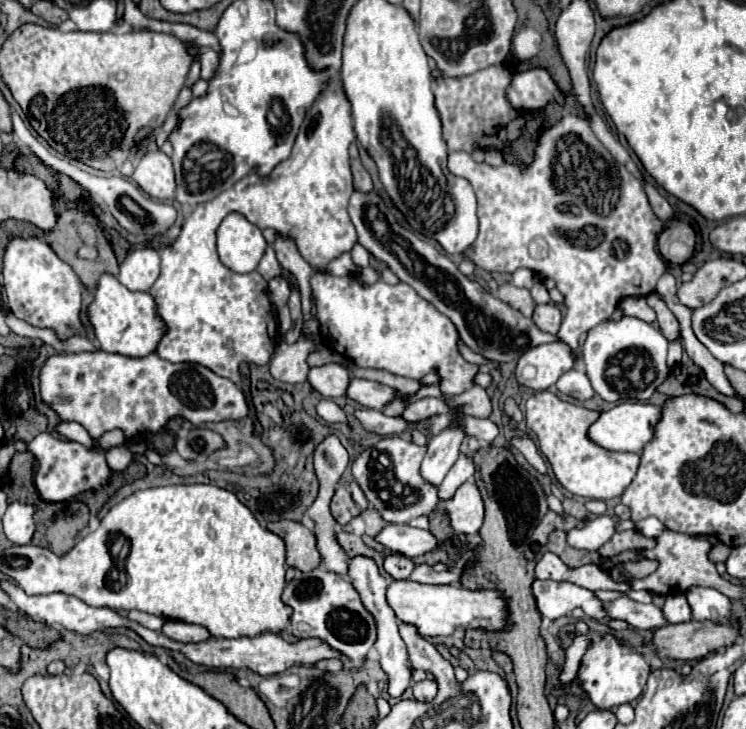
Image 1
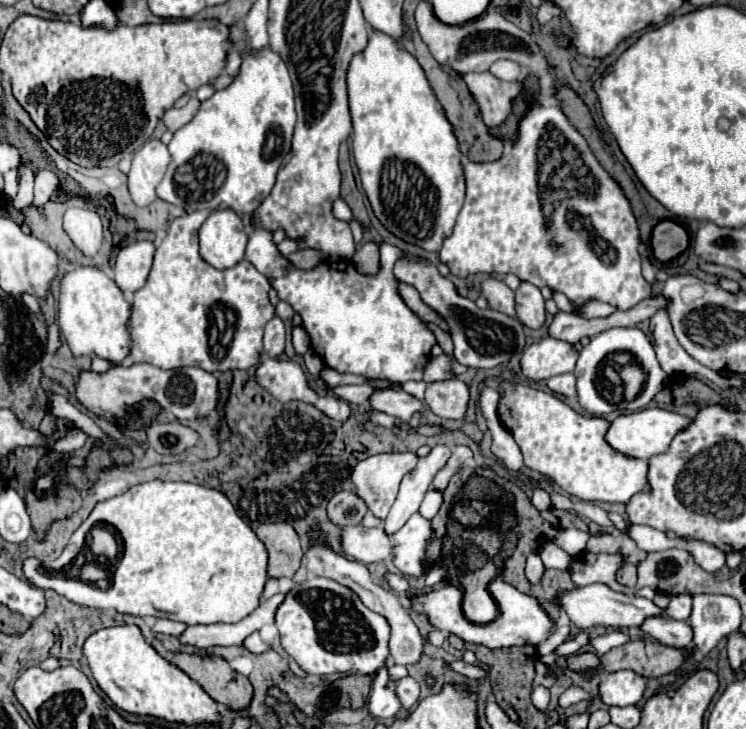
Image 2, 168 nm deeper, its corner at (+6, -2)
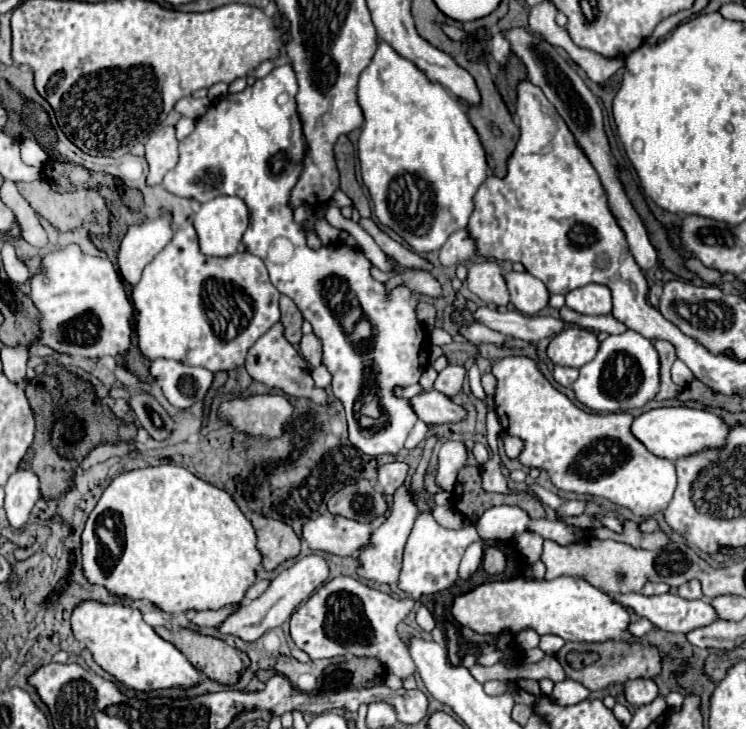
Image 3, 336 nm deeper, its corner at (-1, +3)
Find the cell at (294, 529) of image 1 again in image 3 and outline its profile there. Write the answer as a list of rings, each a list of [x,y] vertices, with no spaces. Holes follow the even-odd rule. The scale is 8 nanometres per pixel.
[[[250,514],[248,518],[258,536],[256,548],[262,554],[264,570],[274,570],[280,562],[300,554],[300,538],[288,524],[274,518],[264,518],[262,514]]]

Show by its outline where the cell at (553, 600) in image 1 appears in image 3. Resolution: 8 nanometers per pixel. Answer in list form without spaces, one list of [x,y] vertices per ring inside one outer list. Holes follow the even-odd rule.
[[[632,592],[616,596],[614,600],[626,608],[632,608],[638,616],[648,618],[654,626],[666,632],[690,632],[720,620],[710,602],[702,598],[686,600],[674,594],[642,596]]]

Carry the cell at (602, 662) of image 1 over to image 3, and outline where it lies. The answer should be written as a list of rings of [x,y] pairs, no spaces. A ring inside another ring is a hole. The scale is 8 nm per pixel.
[[[638,678],[638,680],[626,682],[624,696],[626,696],[628,704],[632,704],[632,706],[646,706],[658,696],[658,686],[654,680]]]

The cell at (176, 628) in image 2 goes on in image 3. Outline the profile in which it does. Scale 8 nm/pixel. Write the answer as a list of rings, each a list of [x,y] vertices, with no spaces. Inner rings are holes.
[[[224,606],[224,610],[202,610],[202,612],[196,612],[192,614],[192,622],[196,626],[220,626],[224,622],[224,618],[236,614],[236,610],[240,610],[240,606]]]

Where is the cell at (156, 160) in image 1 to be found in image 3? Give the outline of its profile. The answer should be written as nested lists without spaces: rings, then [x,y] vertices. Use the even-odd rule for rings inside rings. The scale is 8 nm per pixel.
[[[164,126],[146,142],[146,160],[150,166],[148,184],[156,186],[162,182],[164,174],[178,164],[178,140],[174,126]]]

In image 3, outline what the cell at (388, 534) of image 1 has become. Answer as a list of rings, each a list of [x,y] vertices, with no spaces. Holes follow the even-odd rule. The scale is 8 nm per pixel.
[[[322,514],[320,518],[308,520],[302,526],[302,540],[320,552],[330,552],[338,556],[352,556],[368,542],[368,524],[348,520],[344,516]]]

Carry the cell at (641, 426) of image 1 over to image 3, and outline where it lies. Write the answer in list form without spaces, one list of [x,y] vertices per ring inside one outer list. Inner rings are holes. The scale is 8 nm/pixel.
[[[654,408],[638,418],[634,418],[632,434],[656,456],[666,460],[678,460],[692,454],[698,454],[700,450],[720,450],[724,446],[724,438],[728,436],[730,426],[710,410],[698,410],[698,408]]]

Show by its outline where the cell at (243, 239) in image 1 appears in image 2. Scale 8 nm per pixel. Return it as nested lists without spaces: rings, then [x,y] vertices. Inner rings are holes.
[[[217,209],[199,229],[199,253],[215,269],[235,267],[245,259],[247,233],[233,209]]]

